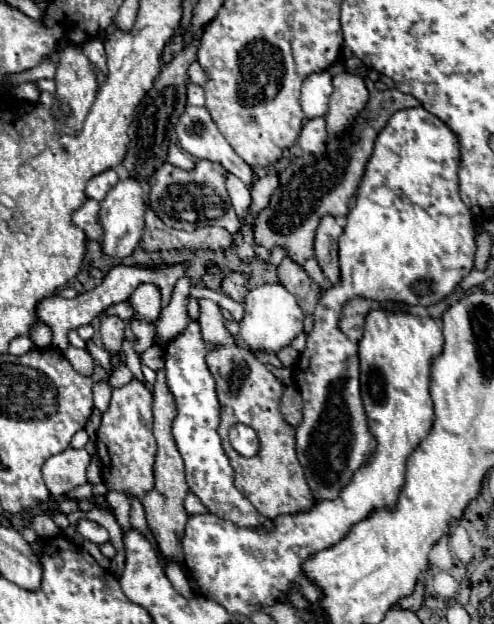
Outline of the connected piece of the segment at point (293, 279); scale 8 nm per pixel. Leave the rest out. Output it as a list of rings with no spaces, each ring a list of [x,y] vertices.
[[[284,259],[278,265],[278,281],[280,285],[284,285],[298,301],[300,309],[304,311],[304,325],[306,325],[306,335],[312,331],[312,323],[314,323],[314,307],[320,299],[320,287],[308,277],[308,273],[304,271],[302,265],[298,265],[292,259]]]

